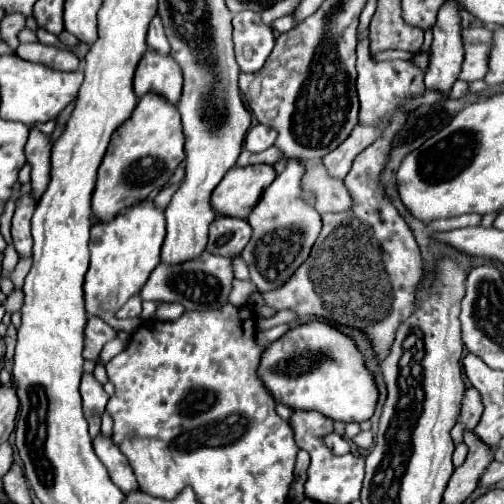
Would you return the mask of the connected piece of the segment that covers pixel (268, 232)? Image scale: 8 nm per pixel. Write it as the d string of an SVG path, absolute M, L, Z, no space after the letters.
M293 158L287 160L285 172L275 178L275 182L267 188L267 192L247 218L253 228L253 236L241 252L241 258L247 262L251 280L259 292L277 290L279 286L283 286L293 276L293 272L307 260L311 246L319 236L321 216L315 212L315 208L299 188L301 176L303 166L295 164Z

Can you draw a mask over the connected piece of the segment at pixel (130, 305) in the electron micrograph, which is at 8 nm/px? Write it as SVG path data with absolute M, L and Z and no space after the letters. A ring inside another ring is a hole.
M131 296L125 306L117 312L117 318L133 318L133 316L141 316L141 296Z

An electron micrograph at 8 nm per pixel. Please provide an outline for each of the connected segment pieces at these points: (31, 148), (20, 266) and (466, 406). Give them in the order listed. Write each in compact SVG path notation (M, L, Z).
M31 128L29 140L25 144L25 156L27 156L27 164L31 164L31 196L33 200L39 200L39 196L43 194L43 188L47 188L47 176L51 168L49 136Z
M23 256L23 258L17 262L17 266L15 266L13 274L11 274L11 280L13 280L13 284L15 284L17 288L23 288L23 280L25 280L29 268L31 268L31 258Z
M467 388L465 396L463 396L463 406L461 406L461 416L459 420L465 424L467 430L473 430L483 414L483 402L481 396L475 388Z

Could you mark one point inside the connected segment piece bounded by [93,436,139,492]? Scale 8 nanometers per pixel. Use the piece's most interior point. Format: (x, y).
(120, 472)

